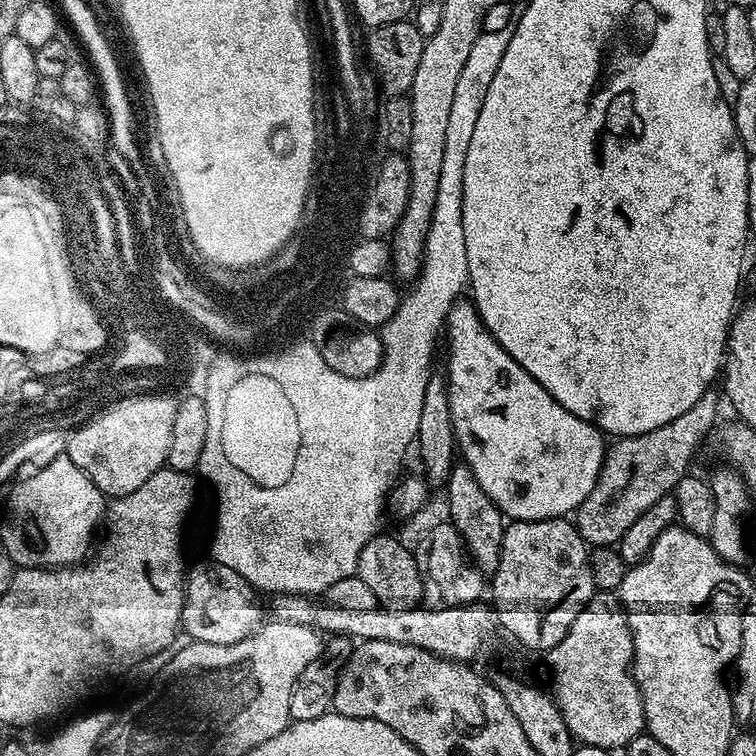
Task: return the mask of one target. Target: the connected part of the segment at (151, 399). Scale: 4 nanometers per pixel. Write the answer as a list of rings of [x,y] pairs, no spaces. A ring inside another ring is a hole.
[[[163,394],[122,397],[67,433],[66,455],[105,497],[134,494],[150,474],[165,467],[177,401]]]

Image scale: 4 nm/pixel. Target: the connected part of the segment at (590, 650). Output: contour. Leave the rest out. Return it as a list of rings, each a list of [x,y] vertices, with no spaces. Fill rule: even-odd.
[[[597,591],[592,600],[574,618],[574,626],[546,654],[548,668],[552,671],[551,695],[560,707],[562,718],[570,730],[573,741],[590,748],[607,748],[609,750],[627,749],[628,744],[645,731],[644,707],[642,694],[638,690],[636,680],[632,677],[632,631],[628,625],[628,613],[620,602],[615,591]]]

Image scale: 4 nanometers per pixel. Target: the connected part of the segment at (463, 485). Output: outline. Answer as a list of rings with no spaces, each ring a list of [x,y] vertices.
[[[463,462],[453,464],[446,491],[448,491],[447,519],[464,540],[464,547],[467,548],[472,563],[484,574],[496,572],[502,554],[502,538],[506,527],[504,513],[492,501],[490,494],[486,494],[486,490],[478,486],[478,478],[474,478],[474,470],[470,470],[470,466]]]

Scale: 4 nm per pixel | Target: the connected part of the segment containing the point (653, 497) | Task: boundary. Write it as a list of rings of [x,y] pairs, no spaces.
[[[708,389],[702,398],[698,400],[690,410],[681,417],[660,426],[657,430],[647,431],[646,434],[619,437],[605,451],[603,468],[600,471],[598,482],[593,490],[582,501],[574,513],[574,523],[585,543],[591,547],[611,547],[619,540],[631,523],[640,514],[644,514],[650,506],[654,505],[664,496],[675,491],[677,482],[689,471],[689,464],[706,434],[713,428],[718,416],[718,408],[722,404],[722,398],[717,389]]]

